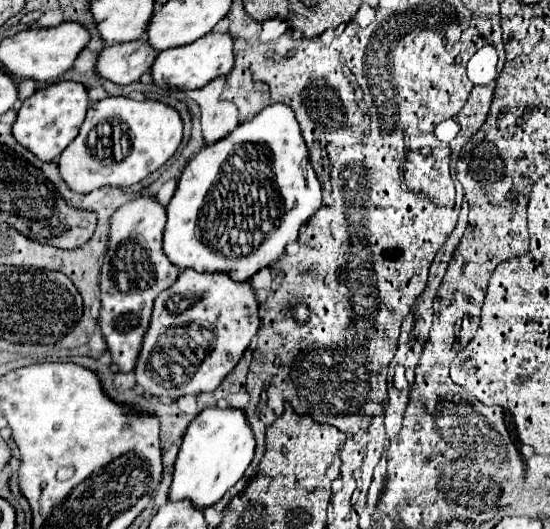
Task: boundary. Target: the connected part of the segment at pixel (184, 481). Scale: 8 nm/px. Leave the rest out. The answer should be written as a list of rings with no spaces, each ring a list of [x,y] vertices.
[[[204,409],[192,419],[182,437],[172,471],[172,483],[168,489],[168,501],[188,499],[196,509],[218,503],[224,493],[244,475],[254,457],[254,447],[256,443],[252,429],[240,409]]]

